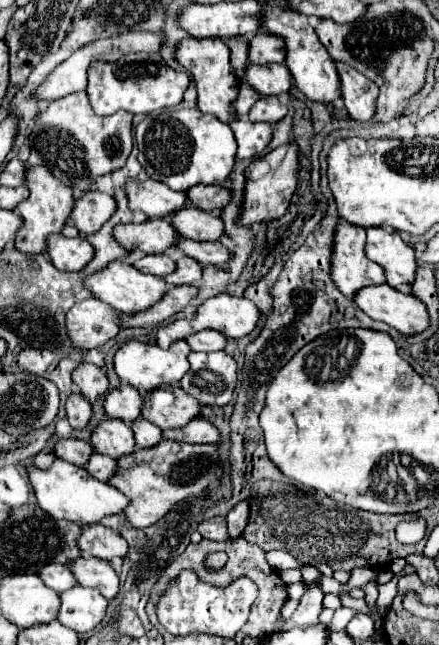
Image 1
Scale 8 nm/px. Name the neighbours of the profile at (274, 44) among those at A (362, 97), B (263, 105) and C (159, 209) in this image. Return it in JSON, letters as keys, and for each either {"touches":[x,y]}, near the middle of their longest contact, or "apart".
{"A":"apart","B":"apart","C":"apart"}

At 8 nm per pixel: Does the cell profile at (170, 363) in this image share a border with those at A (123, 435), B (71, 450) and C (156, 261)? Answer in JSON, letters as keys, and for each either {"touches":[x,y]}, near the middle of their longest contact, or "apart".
{"A":"apart","B":"apart","C":"apart"}

